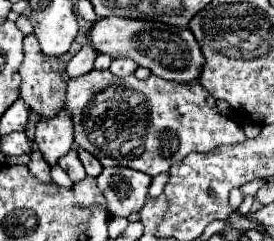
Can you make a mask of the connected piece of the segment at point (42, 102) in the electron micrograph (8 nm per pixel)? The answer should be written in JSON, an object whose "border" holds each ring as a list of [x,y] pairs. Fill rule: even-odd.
{"border":[[[34,35],[24,37],[24,61],[20,65],[20,77],[22,77],[22,99],[28,105],[28,109],[32,113],[36,113],[40,119],[56,117],[58,111],[62,109],[62,103],[64,103],[66,81],[60,75],[58,59],[44,57],[40,53],[40,45],[38,45]]]}

